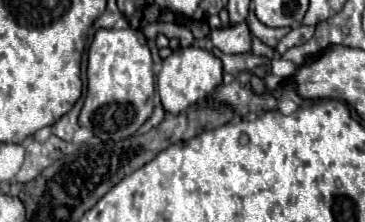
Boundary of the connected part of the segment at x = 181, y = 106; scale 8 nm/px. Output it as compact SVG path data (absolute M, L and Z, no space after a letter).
M188 46L188 48L174 50L162 62L162 70L158 74L156 84L158 84L158 94L164 110L170 114L180 114L188 106L210 96L216 90L216 86L220 86L220 82L222 82L222 60L204 48Z

